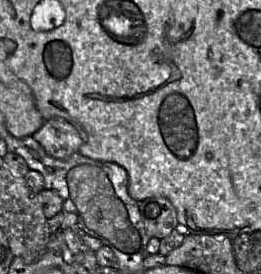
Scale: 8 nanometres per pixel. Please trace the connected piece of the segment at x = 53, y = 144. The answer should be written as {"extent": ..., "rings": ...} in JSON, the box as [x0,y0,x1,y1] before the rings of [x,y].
{"extent":[31,118,83,160],"rings":[[[63,118],[45,121],[31,137],[44,148],[49,156],[59,160],[67,159],[79,152],[83,143],[77,129]]]}

